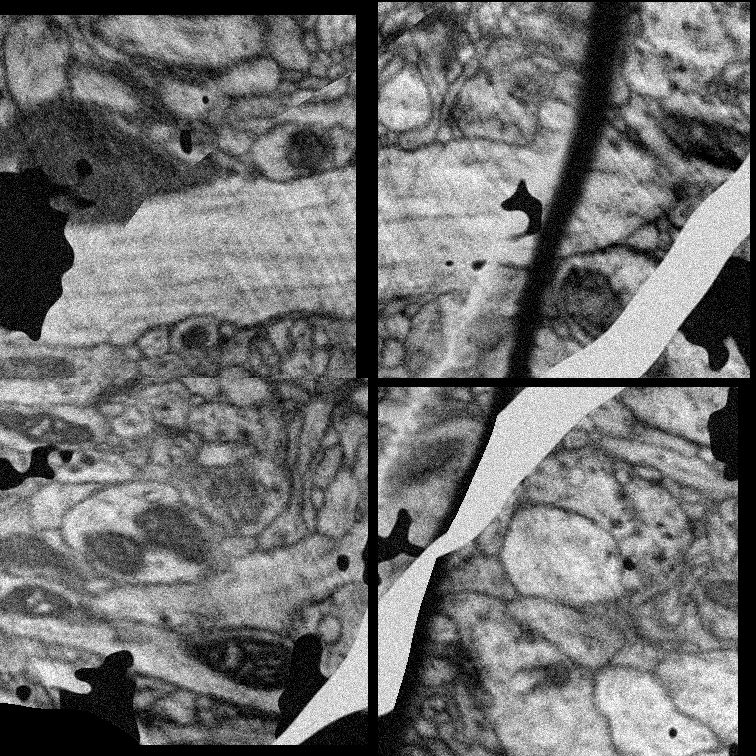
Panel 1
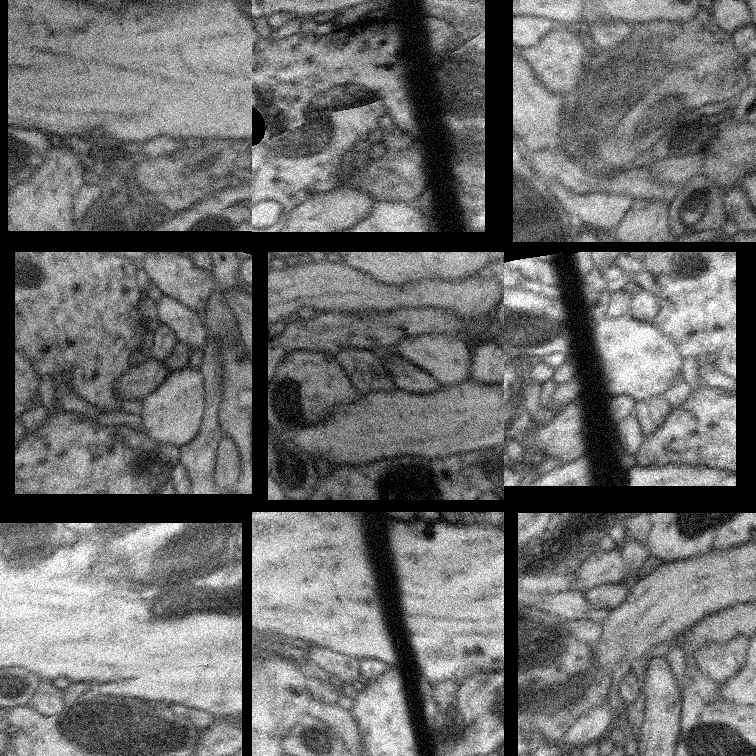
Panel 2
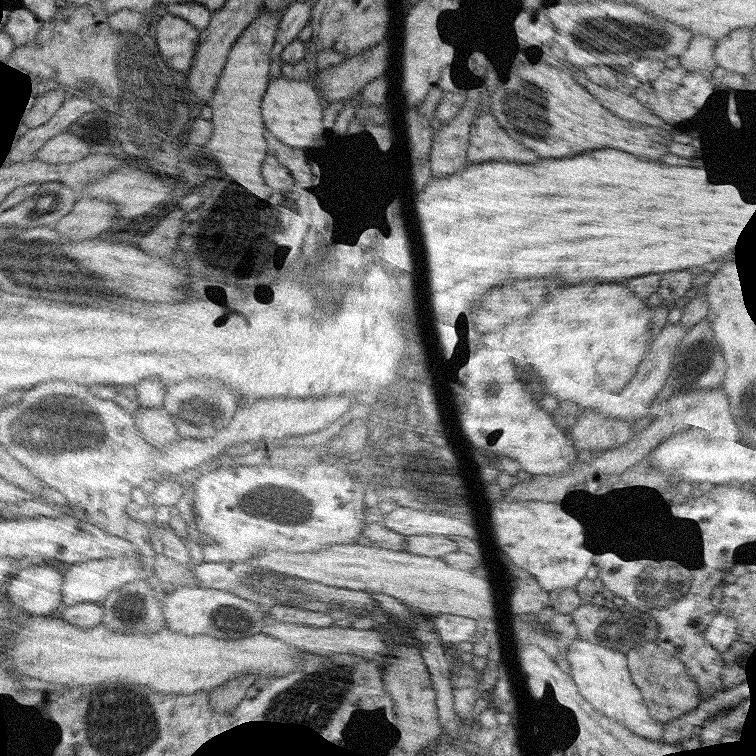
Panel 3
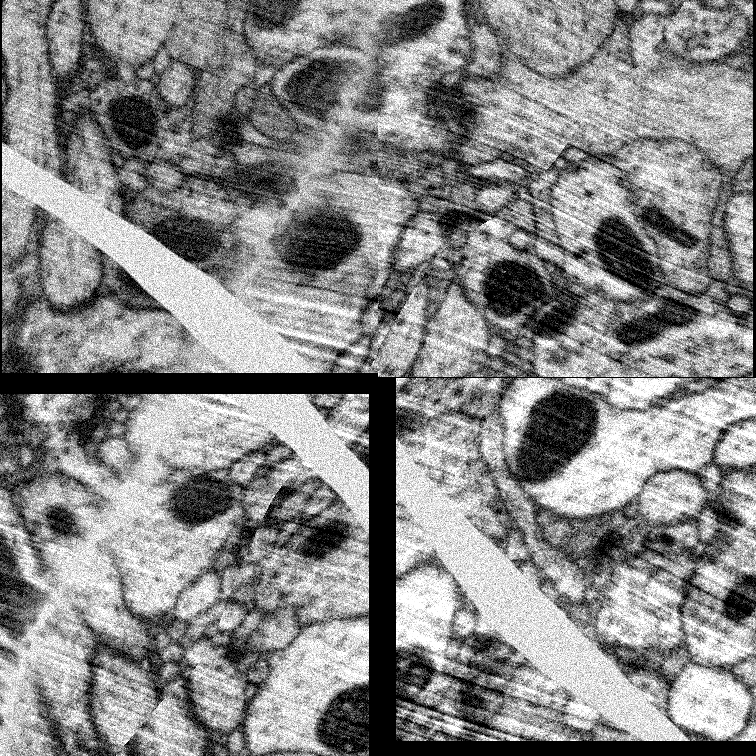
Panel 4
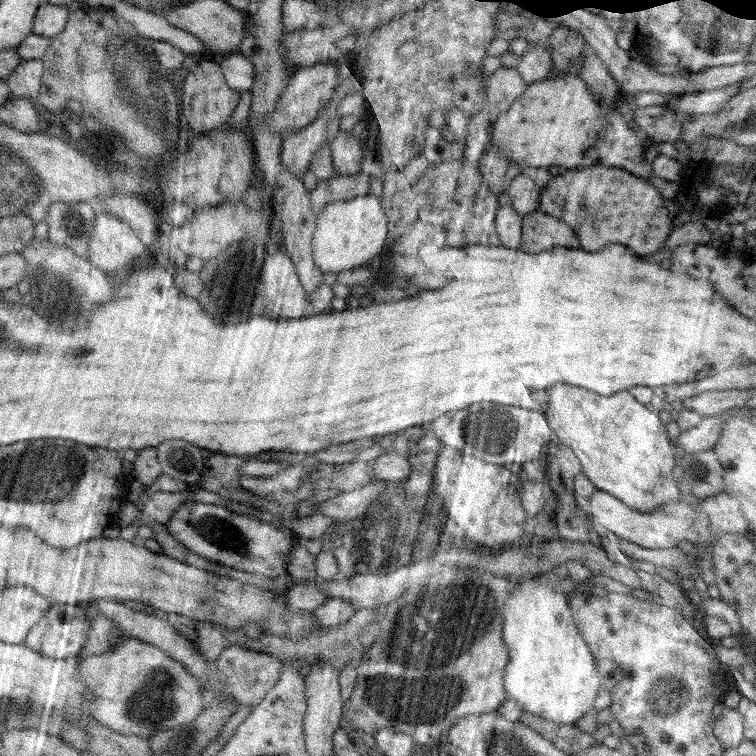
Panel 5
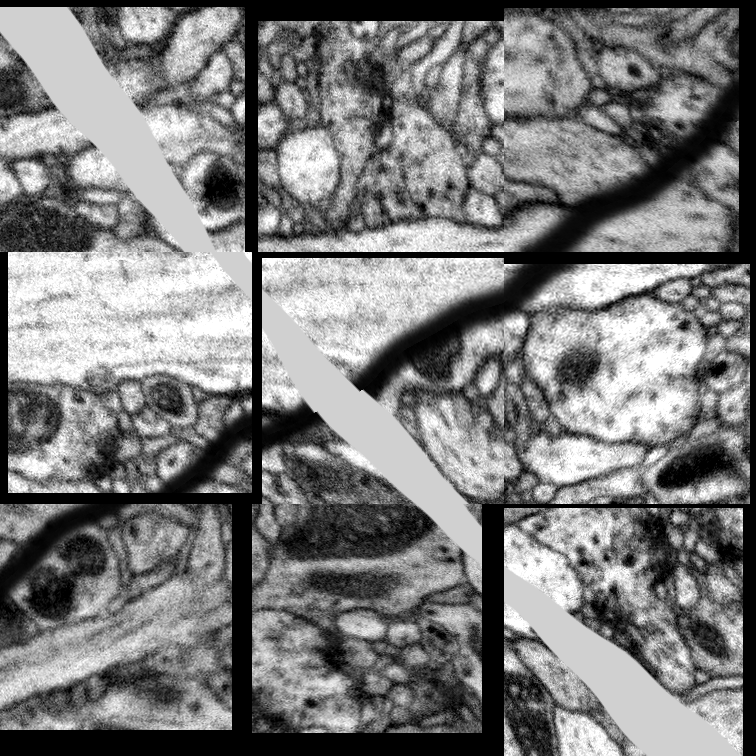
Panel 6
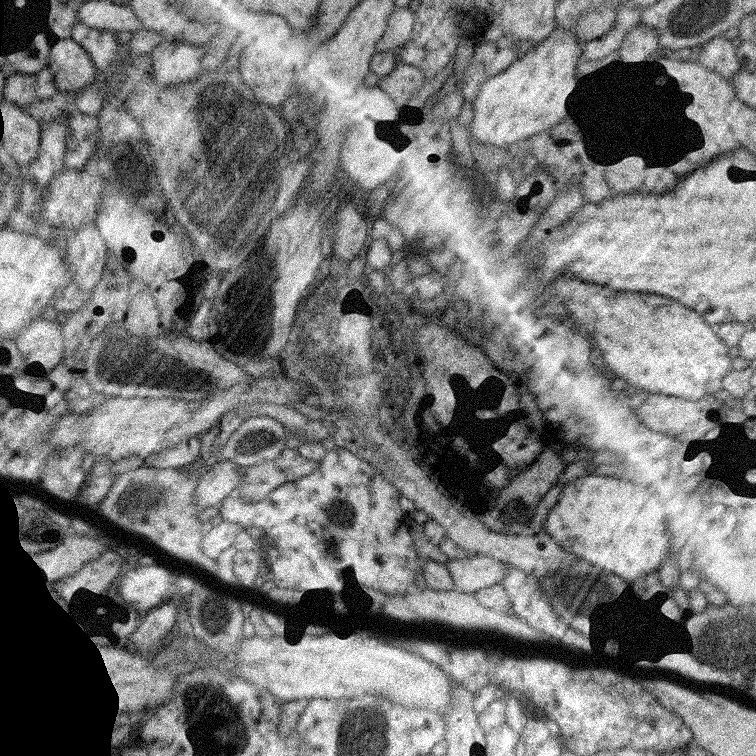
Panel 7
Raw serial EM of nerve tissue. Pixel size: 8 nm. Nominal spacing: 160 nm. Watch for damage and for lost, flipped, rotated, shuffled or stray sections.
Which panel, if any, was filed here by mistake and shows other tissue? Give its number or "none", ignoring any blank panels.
4

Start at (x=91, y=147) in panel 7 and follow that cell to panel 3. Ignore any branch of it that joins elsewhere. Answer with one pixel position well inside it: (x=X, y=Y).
(x=48, y=104)

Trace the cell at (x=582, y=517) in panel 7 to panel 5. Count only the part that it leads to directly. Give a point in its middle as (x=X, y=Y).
(x=549, y=672)

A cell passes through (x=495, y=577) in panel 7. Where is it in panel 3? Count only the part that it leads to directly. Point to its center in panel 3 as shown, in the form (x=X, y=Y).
(x=433, y=546)

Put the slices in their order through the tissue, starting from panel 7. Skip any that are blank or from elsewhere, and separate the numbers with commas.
7, 3, 2, 5, 6, 1

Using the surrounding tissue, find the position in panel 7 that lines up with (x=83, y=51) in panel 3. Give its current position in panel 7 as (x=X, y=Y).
(x=138, y=87)

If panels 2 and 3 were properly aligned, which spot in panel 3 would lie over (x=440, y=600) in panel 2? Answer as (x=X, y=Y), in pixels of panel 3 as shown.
(x=460, y=245)

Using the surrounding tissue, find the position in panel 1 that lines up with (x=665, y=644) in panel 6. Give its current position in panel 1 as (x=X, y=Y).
(x=690, y=614)

